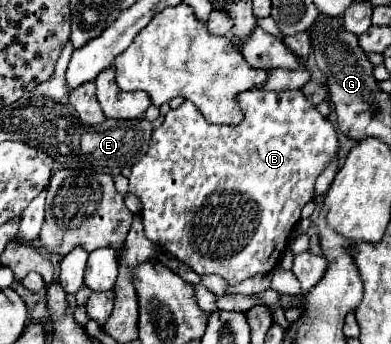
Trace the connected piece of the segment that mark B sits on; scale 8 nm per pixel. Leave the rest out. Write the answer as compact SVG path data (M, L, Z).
M255 89L255 91L247 91L239 97L239 105L243 109L243 123L239 125L213 125L207 123L205 117L199 113L199 109L191 103L185 101L179 109L171 109L163 121L163 125L153 131L151 137L151 145L147 155L133 165L131 175L129 175L129 191L133 195L137 195L143 203L141 215L143 215L143 225L145 225L145 235L155 241L161 249L173 253L179 261L183 261L185 265L189 265L193 271L197 271L199 275L221 275L229 281L229 285L237 285L249 277L255 277L259 273L271 273L277 265L279 259L289 243L289 235L295 229L295 225L301 219L301 209L307 201L311 201L315 197L315 179L323 173L323 169L329 165L329 161L337 155L339 151L339 143L337 143L337 133L335 127L331 125L329 119L325 119L315 105L303 95L303 91L265 91L265 89Z

